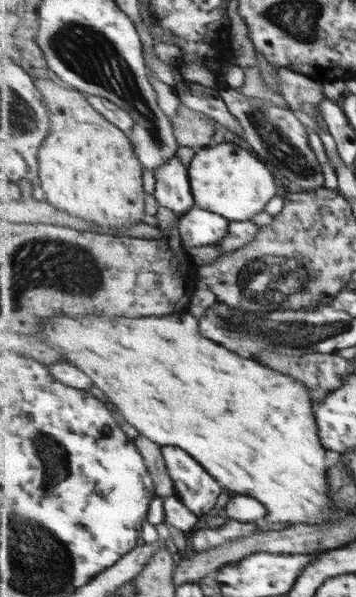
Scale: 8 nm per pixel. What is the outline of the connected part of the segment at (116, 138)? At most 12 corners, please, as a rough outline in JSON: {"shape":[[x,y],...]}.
{"shape":[[34,81],[52,127],[46,201],[104,229],[142,222],[143,165],[80,90]]}

